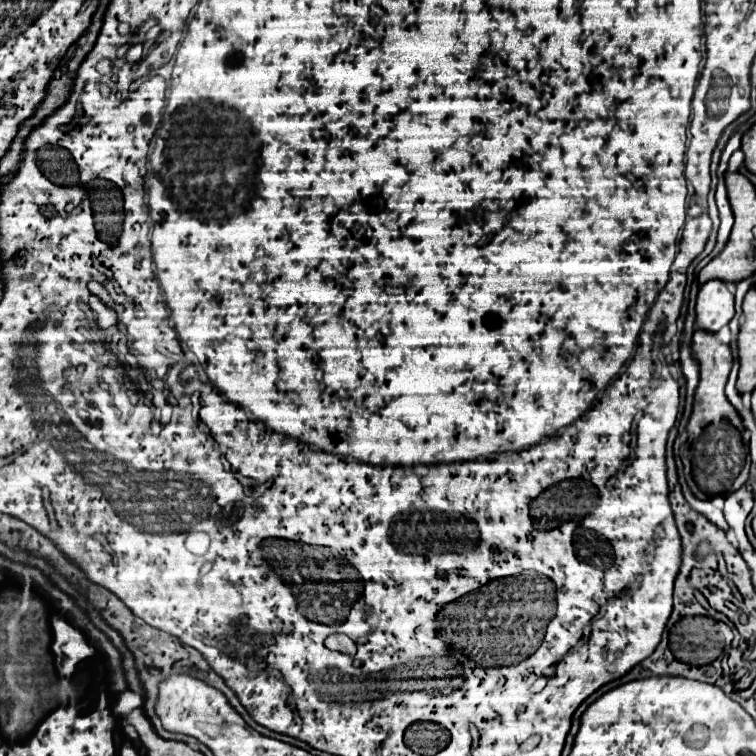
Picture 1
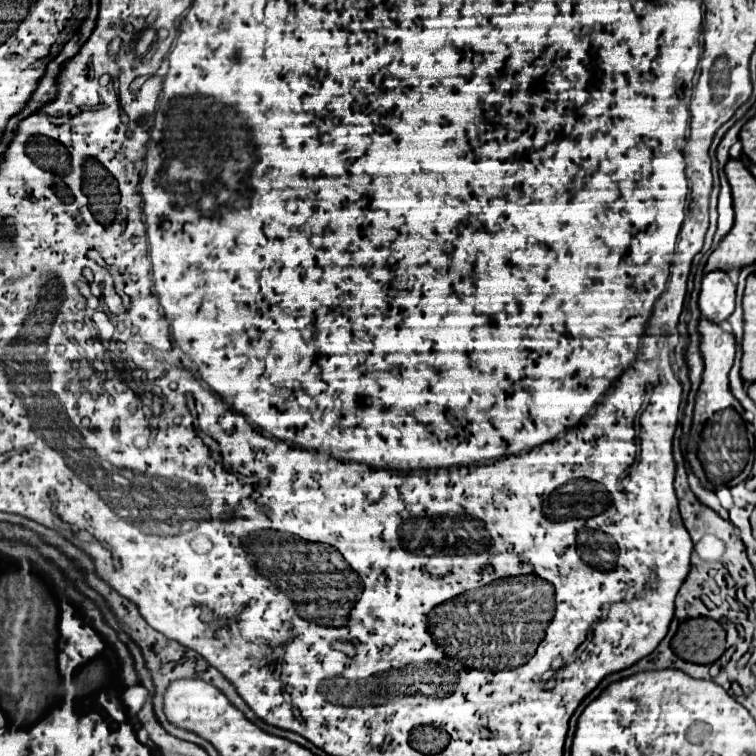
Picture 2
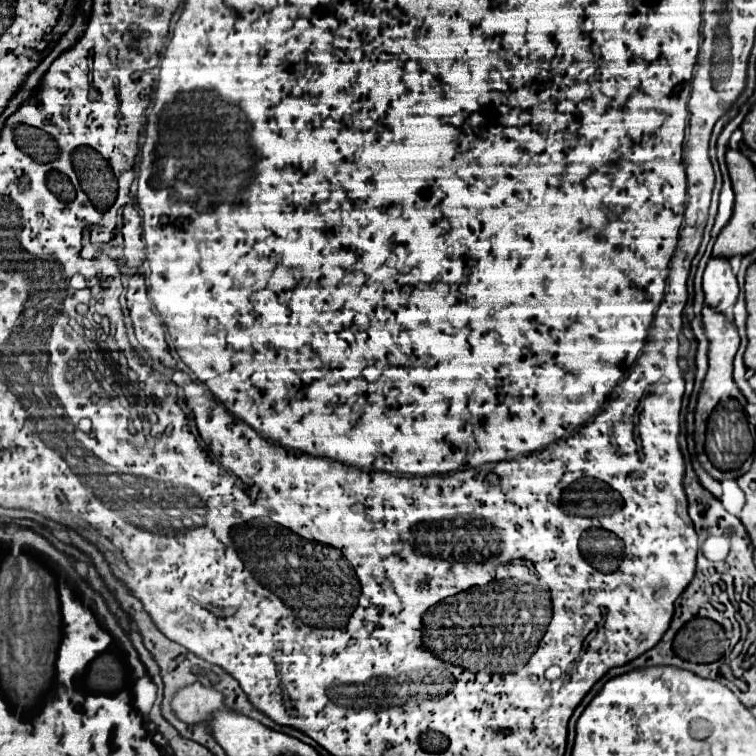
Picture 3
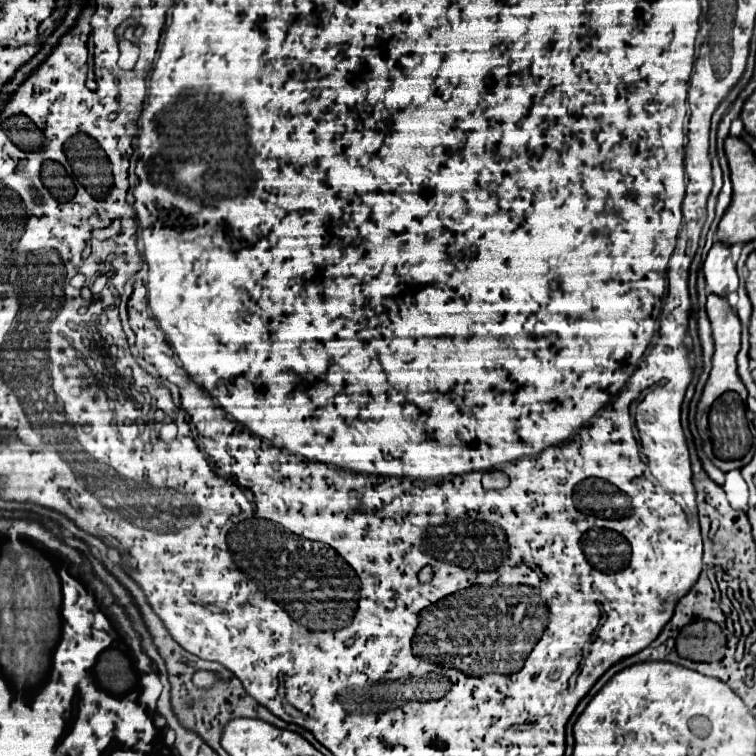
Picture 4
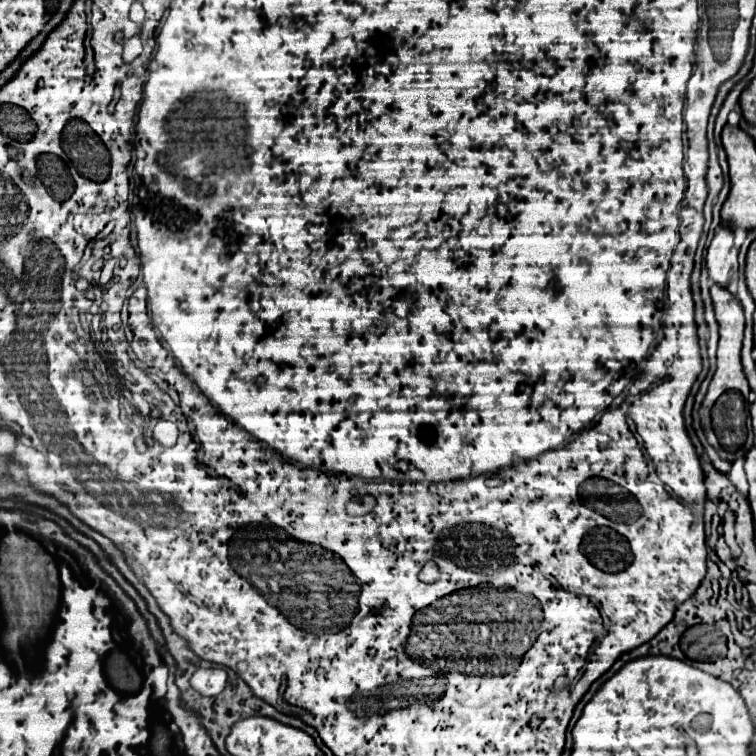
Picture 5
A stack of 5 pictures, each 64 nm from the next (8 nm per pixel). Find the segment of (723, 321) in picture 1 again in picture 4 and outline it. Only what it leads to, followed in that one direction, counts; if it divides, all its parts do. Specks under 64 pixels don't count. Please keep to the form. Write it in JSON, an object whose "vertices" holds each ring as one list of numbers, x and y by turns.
{"vertices":[[714,242,702,270,706,278,706,288,710,294,728,298,732,292,738,290,736,266,730,260,730,248,726,244]]}

